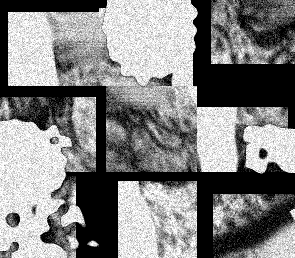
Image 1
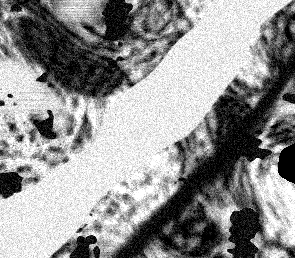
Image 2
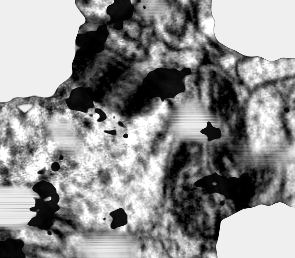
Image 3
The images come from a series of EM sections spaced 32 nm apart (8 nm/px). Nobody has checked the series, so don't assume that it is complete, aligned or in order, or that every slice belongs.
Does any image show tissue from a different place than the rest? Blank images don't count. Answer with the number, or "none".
none

